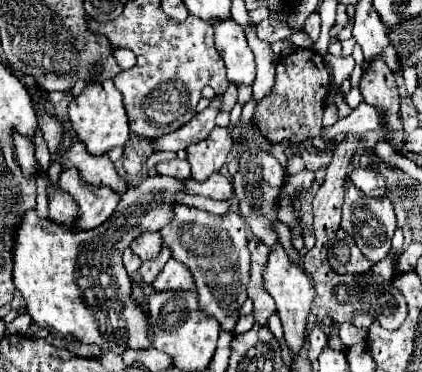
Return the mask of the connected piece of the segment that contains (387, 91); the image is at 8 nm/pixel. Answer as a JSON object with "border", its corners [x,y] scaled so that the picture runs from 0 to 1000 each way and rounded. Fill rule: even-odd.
{"border":[[[882,159],[858,191],[853,207],[853,250],[867,277],[886,288],[905,288],[915,298],[915,341],[934,347],[929,358],[915,363],[915,374],[934,390],[938,406],[953,406],[953,331],[943,320],[943,293],[948,293],[948,255],[938,239],[934,196],[929,185],[905,164],[905,159]]]}

